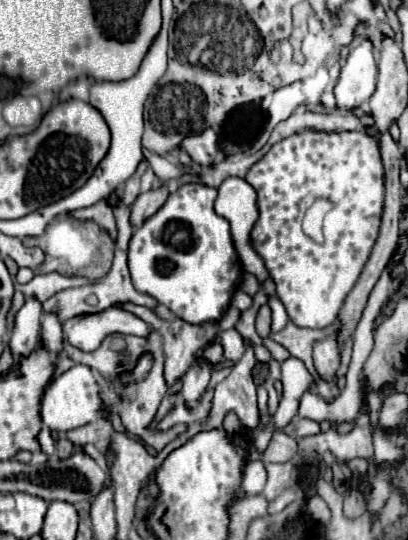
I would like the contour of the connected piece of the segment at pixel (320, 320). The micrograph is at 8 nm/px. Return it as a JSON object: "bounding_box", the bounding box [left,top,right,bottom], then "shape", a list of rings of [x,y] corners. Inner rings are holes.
{"bounding_box":[245,130,385,330],"shape":[[[303,130],[273,144],[271,150],[249,168],[245,180],[255,188],[261,212],[259,220],[251,230],[251,244],[253,250],[263,258],[265,268],[269,270],[269,276],[277,286],[277,296],[289,314],[289,320],[299,328],[321,330],[331,326],[337,320],[347,294],[359,280],[379,236],[385,202],[385,170],[379,138],[359,130]],[[317,198],[329,198],[331,202],[335,202],[335,208],[331,210],[329,222],[325,226],[323,246],[315,244],[301,230],[303,214],[309,208],[309,204],[313,204]]]}

